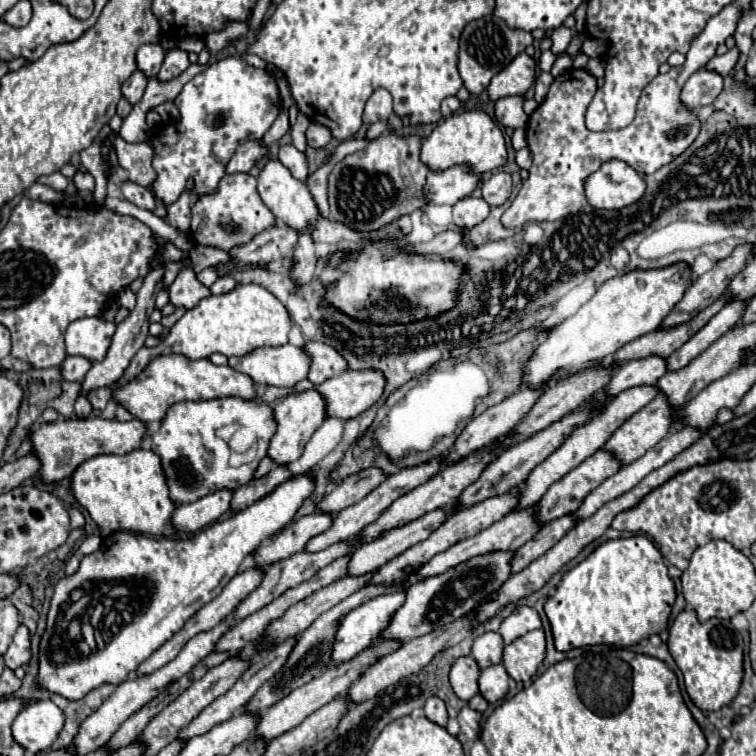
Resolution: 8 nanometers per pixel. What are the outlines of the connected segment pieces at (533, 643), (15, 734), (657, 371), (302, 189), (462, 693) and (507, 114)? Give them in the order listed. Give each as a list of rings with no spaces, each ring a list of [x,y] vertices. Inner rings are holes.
[[[532,630],[512,644],[506,644],[502,664],[506,672],[516,680],[528,684],[532,676],[538,672],[538,666],[542,664],[546,654],[546,642],[544,642],[544,630]]]
[[[42,700],[20,710],[12,724],[12,738],[26,752],[38,754],[56,740],[62,724],[62,710],[52,700]]]
[[[648,356],[642,360],[632,360],[624,366],[620,366],[610,382],[602,388],[608,400],[612,400],[616,394],[634,388],[634,386],[650,386],[654,384],[660,376],[666,374],[666,362],[660,356]]]
[[[270,158],[260,174],[258,174],[258,194],[260,198],[264,200],[264,204],[272,210],[272,214],[276,216],[278,222],[284,222],[292,228],[298,230],[298,234],[302,232],[308,232],[314,224],[316,224],[316,218],[318,218],[318,208],[316,208],[316,202],[308,190],[308,186],[300,180],[296,180],[290,170],[276,158]]]
[[[462,656],[454,662],[450,670],[450,684],[460,700],[468,702],[478,694],[478,674],[480,668],[472,656]]]
[[[508,96],[508,98],[500,98],[494,106],[494,114],[496,120],[506,126],[506,128],[524,128],[526,126],[526,112],[522,110],[522,96]]]

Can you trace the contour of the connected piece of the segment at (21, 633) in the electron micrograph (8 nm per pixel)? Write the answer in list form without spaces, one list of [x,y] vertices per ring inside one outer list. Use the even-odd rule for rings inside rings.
[[[20,626],[18,632],[14,634],[14,640],[12,640],[8,652],[4,654],[4,664],[6,664],[10,670],[16,670],[18,666],[28,664],[30,656],[32,656],[32,654],[30,654],[28,628],[26,628],[26,626]]]

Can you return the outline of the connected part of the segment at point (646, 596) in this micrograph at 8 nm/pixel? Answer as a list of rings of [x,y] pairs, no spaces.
[[[630,536],[630,538],[618,538],[600,544],[586,560],[582,560],[578,566],[568,570],[560,586],[556,588],[556,594],[546,600],[544,612],[552,626],[556,650],[560,652],[568,652],[580,646],[594,646],[594,644],[634,646],[642,638],[666,630],[674,600],[676,600],[674,582],[668,578],[668,570],[660,550],[646,536]]]

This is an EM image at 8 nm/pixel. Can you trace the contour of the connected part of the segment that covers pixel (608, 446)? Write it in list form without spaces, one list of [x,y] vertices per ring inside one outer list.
[[[658,394],[612,434],[604,444],[604,450],[612,450],[612,454],[620,454],[620,458],[624,458],[624,464],[632,464],[668,434],[674,424],[672,414],[674,410],[668,406],[666,398]]]

